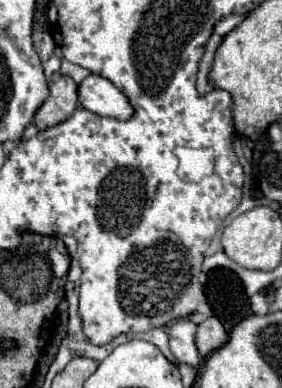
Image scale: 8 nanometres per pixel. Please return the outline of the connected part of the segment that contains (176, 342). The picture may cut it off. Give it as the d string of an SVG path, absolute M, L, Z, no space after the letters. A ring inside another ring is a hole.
M179 320L175 326L171 326L169 346L171 346L173 356L181 364L187 364L187 366L197 370L199 364L201 364L201 358L199 358L197 348L195 348L195 328L197 326L193 322Z

